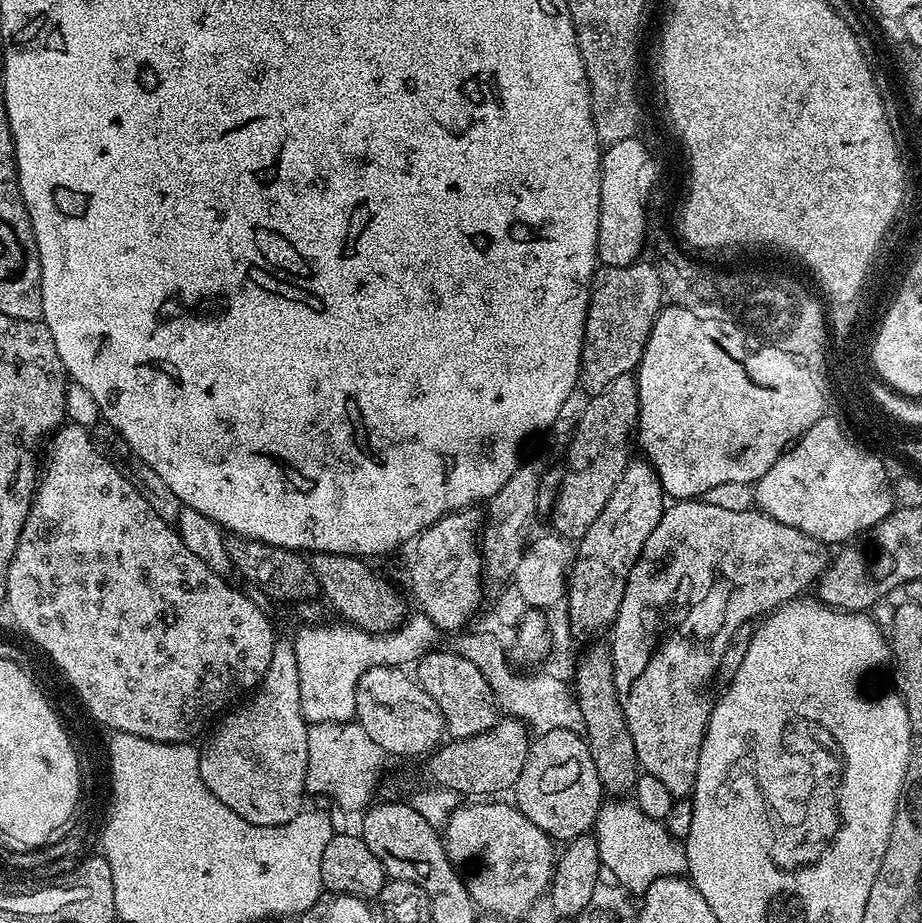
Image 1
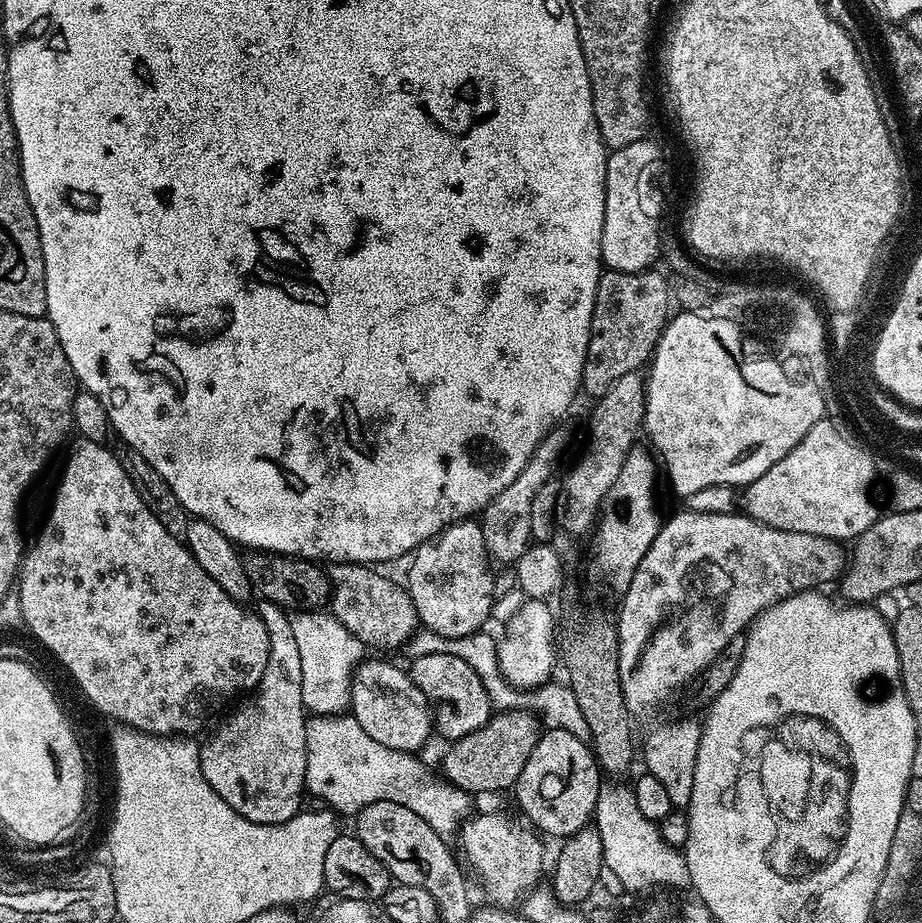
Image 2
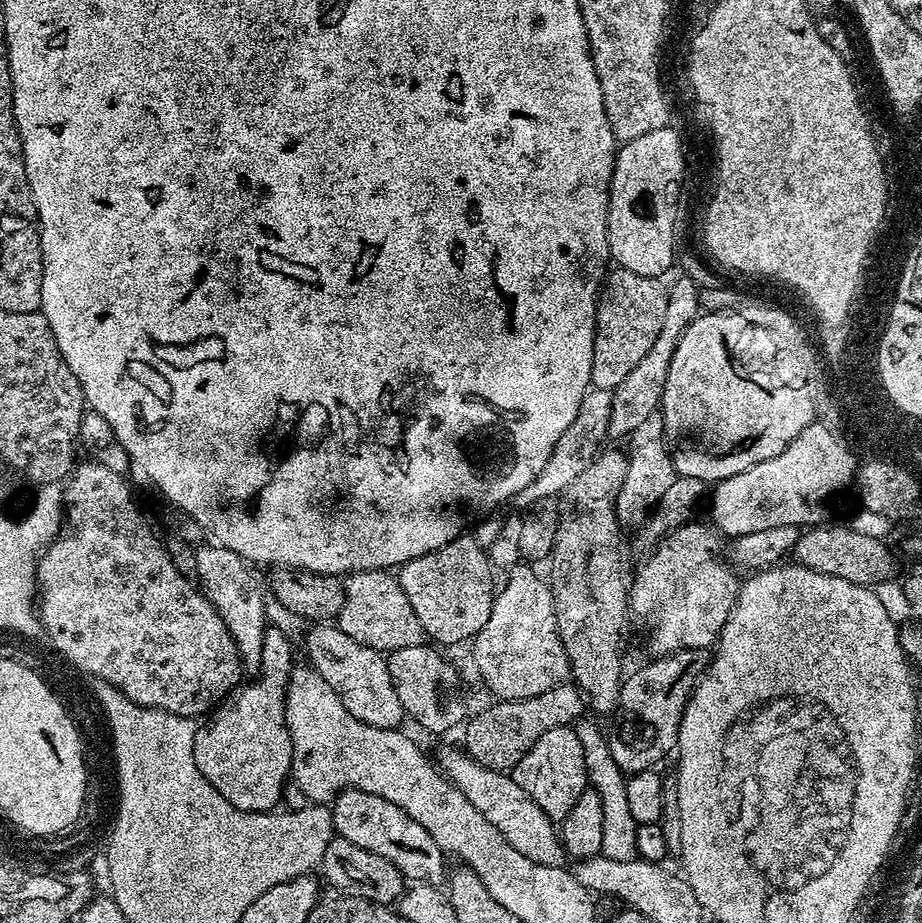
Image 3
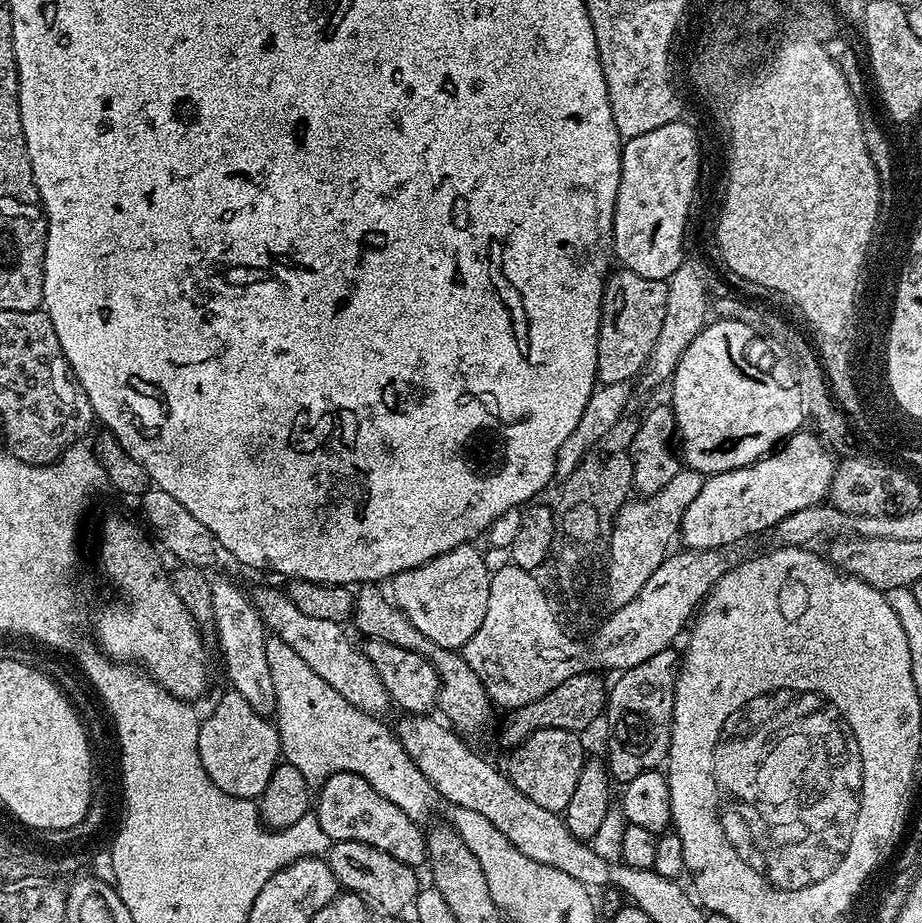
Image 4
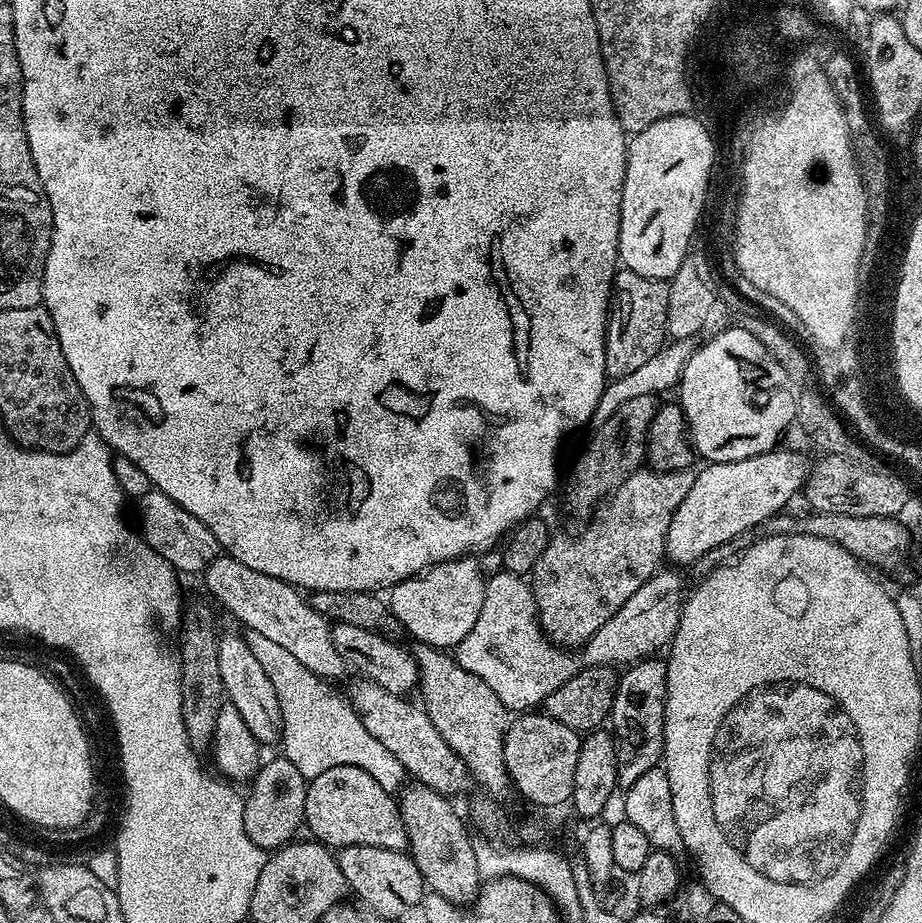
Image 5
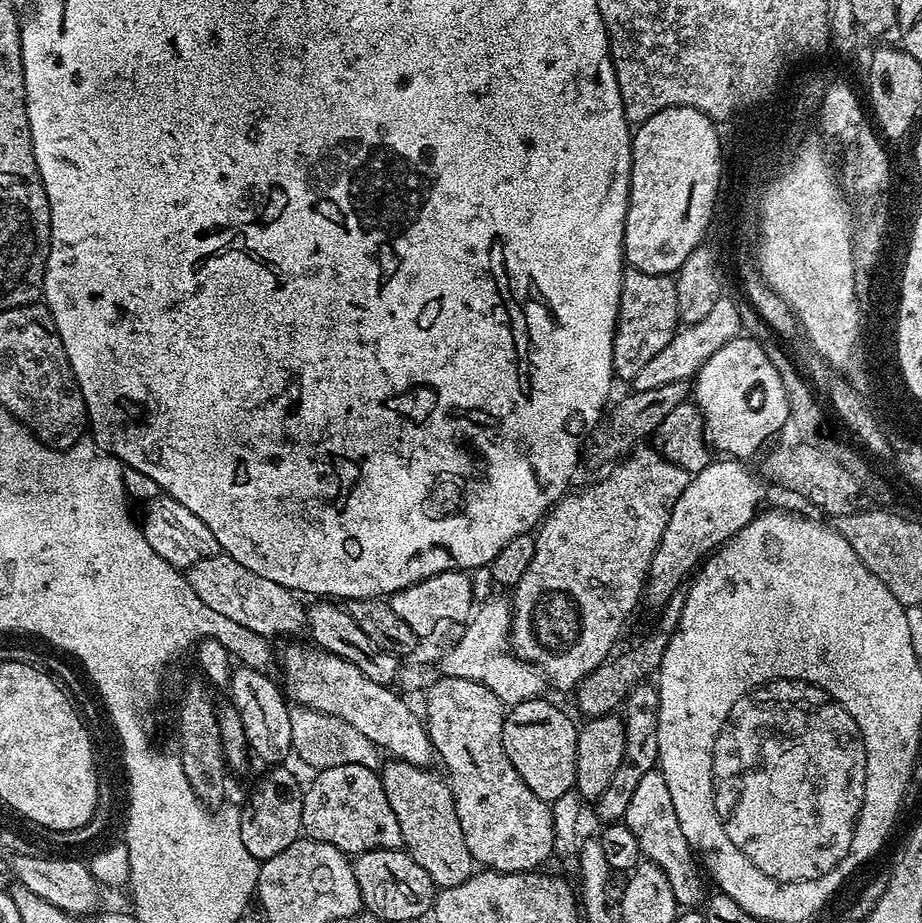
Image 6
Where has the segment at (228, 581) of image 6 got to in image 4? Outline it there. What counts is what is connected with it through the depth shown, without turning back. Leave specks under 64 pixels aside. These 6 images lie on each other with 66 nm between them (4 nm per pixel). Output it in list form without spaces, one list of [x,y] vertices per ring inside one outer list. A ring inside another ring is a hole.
[[[264,588],[260,593],[255,594],[254,603],[259,609],[260,617],[266,625],[267,631],[277,636],[322,682],[330,682],[350,706],[354,706],[362,712],[369,714],[384,714],[390,708],[388,691],[386,686],[382,686],[382,678],[378,678],[378,670],[369,662],[363,651],[354,648],[348,636],[344,633],[345,629],[334,622],[326,622],[322,618],[309,618],[290,602],[287,591],[276,588]]]

